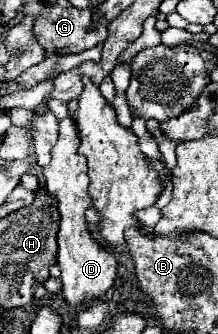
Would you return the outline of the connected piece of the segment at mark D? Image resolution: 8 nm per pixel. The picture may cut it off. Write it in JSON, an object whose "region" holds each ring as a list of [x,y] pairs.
{"region":[[[72,116],[60,122],[60,136],[58,142],[52,148],[52,160],[48,166],[44,166],[44,178],[46,178],[46,190],[54,194],[58,200],[58,210],[60,210],[60,230],[58,230],[58,256],[56,262],[62,270],[60,280],[64,284],[62,298],[70,306],[82,306],[92,300],[98,300],[100,296],[106,294],[108,288],[114,286],[116,282],[116,268],[118,268],[118,258],[116,252],[106,250],[100,246],[86,224],[84,212],[92,204],[90,192],[88,192],[88,172],[86,172],[86,158],[78,154],[78,130],[72,122]]]}

